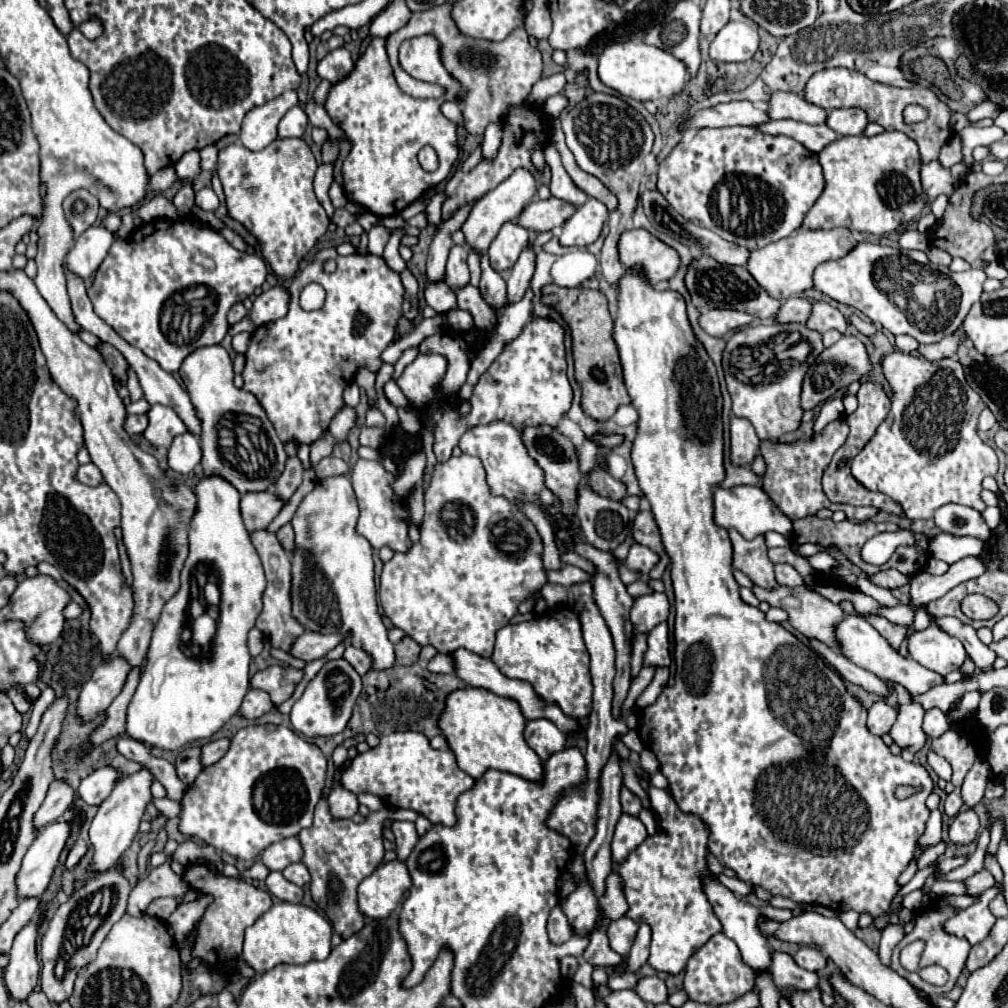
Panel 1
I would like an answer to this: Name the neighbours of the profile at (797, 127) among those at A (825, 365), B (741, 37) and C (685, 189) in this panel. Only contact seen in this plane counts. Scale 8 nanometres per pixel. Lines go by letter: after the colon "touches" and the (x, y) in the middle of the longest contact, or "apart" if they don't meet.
A: apart
B: apart
C: touches (788, 136)

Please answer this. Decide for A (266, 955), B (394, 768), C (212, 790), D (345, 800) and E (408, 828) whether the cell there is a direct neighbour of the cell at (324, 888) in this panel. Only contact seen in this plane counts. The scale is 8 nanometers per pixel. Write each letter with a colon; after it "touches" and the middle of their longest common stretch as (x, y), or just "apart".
A: touches (327, 919)
B: touches (403, 807)
C: touches (312, 816)
D: touches (333, 816)
E: touches (405, 820)

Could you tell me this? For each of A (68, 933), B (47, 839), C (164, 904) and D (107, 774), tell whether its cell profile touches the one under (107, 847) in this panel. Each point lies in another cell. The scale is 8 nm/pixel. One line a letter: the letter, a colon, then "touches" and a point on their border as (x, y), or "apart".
A: touches (110, 868)
B: apart
C: apart
D: touches (108, 794)

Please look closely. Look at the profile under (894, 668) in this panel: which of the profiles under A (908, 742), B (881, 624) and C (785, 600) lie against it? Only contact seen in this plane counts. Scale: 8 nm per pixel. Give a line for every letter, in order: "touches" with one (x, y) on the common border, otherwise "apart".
A: touches (904, 687)
B: touches (880, 633)
C: touches (835, 633)

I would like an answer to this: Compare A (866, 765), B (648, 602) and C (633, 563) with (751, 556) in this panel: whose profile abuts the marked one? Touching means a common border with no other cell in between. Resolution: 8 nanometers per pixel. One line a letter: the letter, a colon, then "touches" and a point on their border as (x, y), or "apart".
A: touches (732, 548)
B: apart
C: apart

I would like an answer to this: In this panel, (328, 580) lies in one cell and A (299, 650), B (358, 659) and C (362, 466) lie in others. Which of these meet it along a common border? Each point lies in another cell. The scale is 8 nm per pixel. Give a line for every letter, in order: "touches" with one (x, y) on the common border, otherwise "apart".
A: touches (328, 633)
B: touches (364, 651)
C: touches (358, 515)

